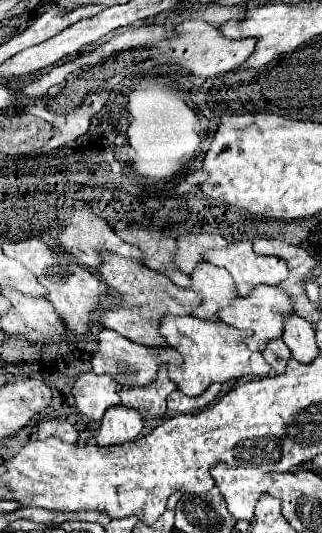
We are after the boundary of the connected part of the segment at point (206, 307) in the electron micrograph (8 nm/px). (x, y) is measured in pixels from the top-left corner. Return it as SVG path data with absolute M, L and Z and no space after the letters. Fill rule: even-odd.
M200 261L200 265L196 265L196 269L190 273L190 281L192 281L190 289L194 293L200 293L200 297L204 297L204 301L200 301L200 305L192 311L192 315L200 319L218 321L214 313L222 305L228 305L228 301L236 295L232 275L222 267Z

